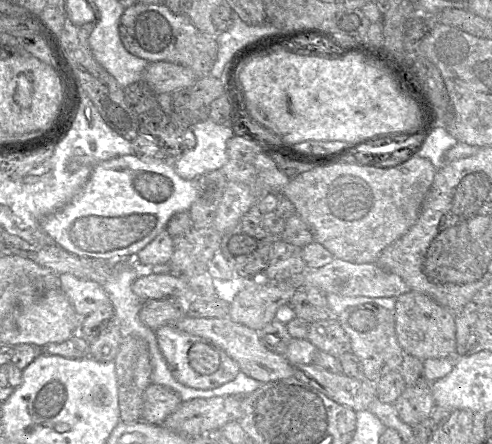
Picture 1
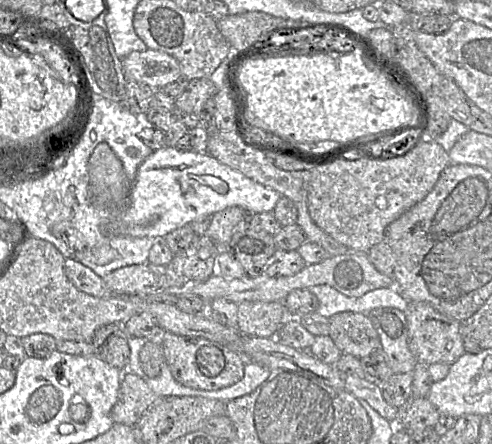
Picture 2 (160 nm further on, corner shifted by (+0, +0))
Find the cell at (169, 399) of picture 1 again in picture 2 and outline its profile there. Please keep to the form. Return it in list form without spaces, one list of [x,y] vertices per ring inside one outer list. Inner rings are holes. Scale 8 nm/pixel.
[[[125,372],[118,399],[111,410],[111,418],[114,423],[133,426],[157,399],[144,380],[131,372]]]

